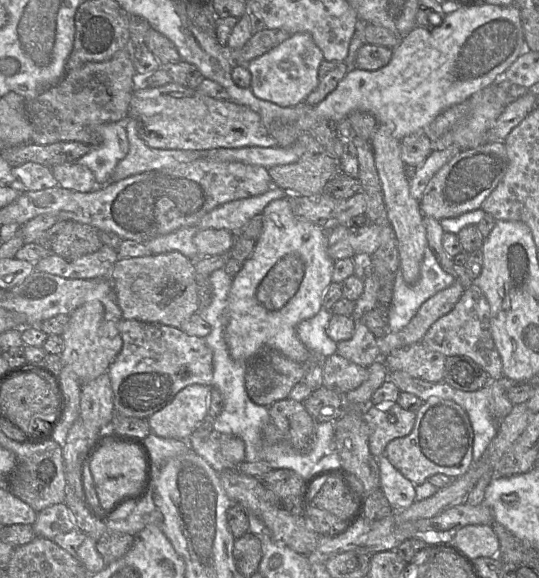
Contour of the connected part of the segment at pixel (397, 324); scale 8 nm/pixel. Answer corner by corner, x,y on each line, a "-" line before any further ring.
427,247
420,268
419,280
409,285
399,268
392,301
385,316
387,332
398,332
415,316
420,306
441,290
450,287
455,277
446,272
433,251

